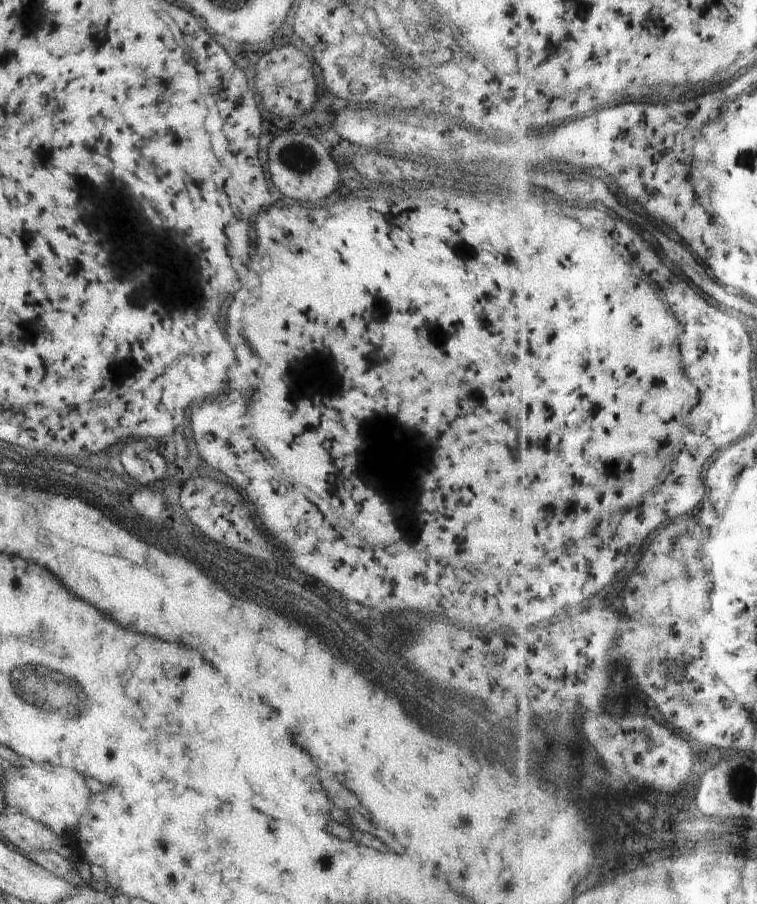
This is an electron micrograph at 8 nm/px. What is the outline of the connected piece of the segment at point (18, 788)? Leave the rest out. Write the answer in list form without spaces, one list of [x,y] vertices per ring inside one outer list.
[[[19,758],[23,764],[20,768],[8,764],[4,767],[7,806],[18,807],[23,814],[45,824],[54,834],[68,837],[79,825],[83,814],[91,808],[93,791],[88,787],[86,779],[71,768],[46,763],[36,764],[29,758]]]

